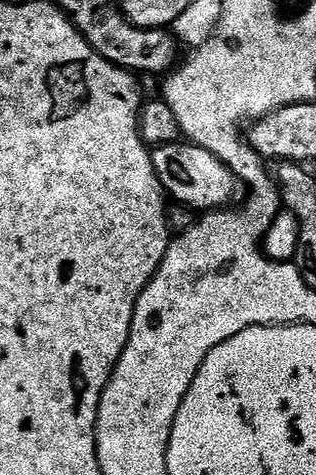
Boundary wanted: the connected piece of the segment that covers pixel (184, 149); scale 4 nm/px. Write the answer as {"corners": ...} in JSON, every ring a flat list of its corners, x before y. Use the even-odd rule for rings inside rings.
{"corners":[[179,140,153,151,154,167,160,184,174,202,183,202,199,212,209,212,229,207,235,201,240,183,233,172,208,148,200,148,192,142]]}

